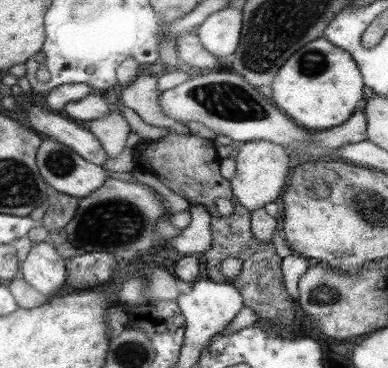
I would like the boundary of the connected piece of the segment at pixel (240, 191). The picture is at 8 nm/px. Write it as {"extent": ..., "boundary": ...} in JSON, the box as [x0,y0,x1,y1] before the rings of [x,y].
{"extent":[229,141,288,212],"boundary":[[[270,141],[245,142],[238,152],[233,153],[236,163],[234,176],[229,180],[232,196],[244,209],[252,212],[274,201],[286,189],[284,179],[288,173],[288,156],[282,146]]]}

